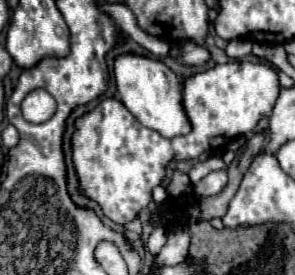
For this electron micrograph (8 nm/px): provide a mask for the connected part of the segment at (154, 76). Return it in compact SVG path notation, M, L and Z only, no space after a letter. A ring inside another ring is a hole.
M127 52L115 58L113 70L121 102L143 126L159 132L165 138L187 134L191 130L181 104L181 82L165 62L149 56L139 56L135 52Z

